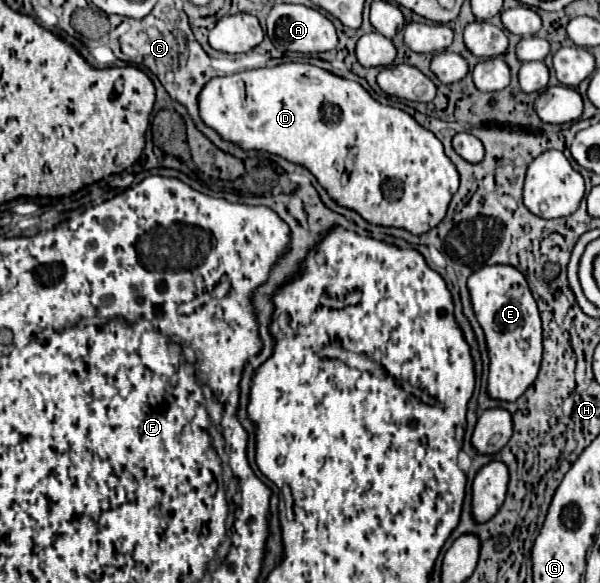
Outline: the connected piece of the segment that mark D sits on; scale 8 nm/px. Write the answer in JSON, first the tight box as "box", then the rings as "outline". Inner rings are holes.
{"box":[198,63,458,235],"outline":[[[282,63],[276,65],[276,67],[266,67],[266,69],[250,69],[250,71],[242,71],[242,73],[236,73],[236,75],[224,75],[224,77],[214,77],[210,79],[202,91],[198,93],[198,111],[200,111],[200,119],[212,127],[224,141],[228,143],[234,143],[236,147],[244,149],[244,151],[266,151],[266,153],[272,153],[272,155],[280,155],[296,165],[302,165],[306,167],[316,179],[318,183],[328,191],[328,195],[340,203],[342,207],[346,209],[352,209],[356,211],[358,215],[362,215],[362,219],[366,219],[368,223],[372,225],[382,225],[382,227],[398,227],[398,229],[406,229],[414,235],[422,235],[426,231],[430,231],[432,227],[436,227],[442,217],[446,215],[446,209],[450,205],[450,199],[452,195],[458,191],[458,171],[456,167],[452,165],[452,161],[446,157],[444,153],[444,147],[442,143],[436,139],[434,133],[430,133],[428,129],[424,129],[422,125],[418,125],[408,113],[404,113],[402,109],[394,109],[394,107],[388,107],[388,105],[382,105],[378,103],[376,99],[372,99],[368,95],[368,91],[356,83],[356,81],[348,81],[348,79],[342,79],[338,75],[332,75],[330,71],[324,71],[316,65],[309,63]],[[344,161],[352,161],[352,169],[348,173],[348,183],[346,185],[340,185],[340,175],[344,173]]]}

